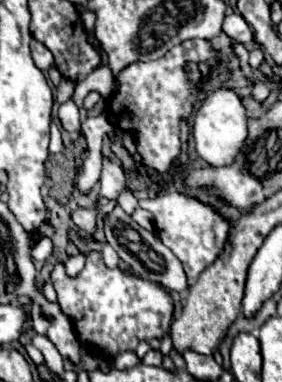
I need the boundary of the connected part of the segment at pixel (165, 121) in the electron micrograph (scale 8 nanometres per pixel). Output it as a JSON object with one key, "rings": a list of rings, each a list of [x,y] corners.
{"rings":[[[190,39],[176,47],[172,47],[164,57],[148,63],[132,63],[128,71],[120,73],[120,89],[108,103],[110,121],[124,131],[136,133],[138,151],[148,167],[154,167],[160,173],[166,173],[172,161],[180,155],[178,141],[178,123],[180,117],[188,117],[194,101],[198,99],[200,89],[188,83],[184,73],[184,63],[196,61],[200,63],[200,71],[208,75],[210,65],[214,63],[214,49],[206,39]]]}

